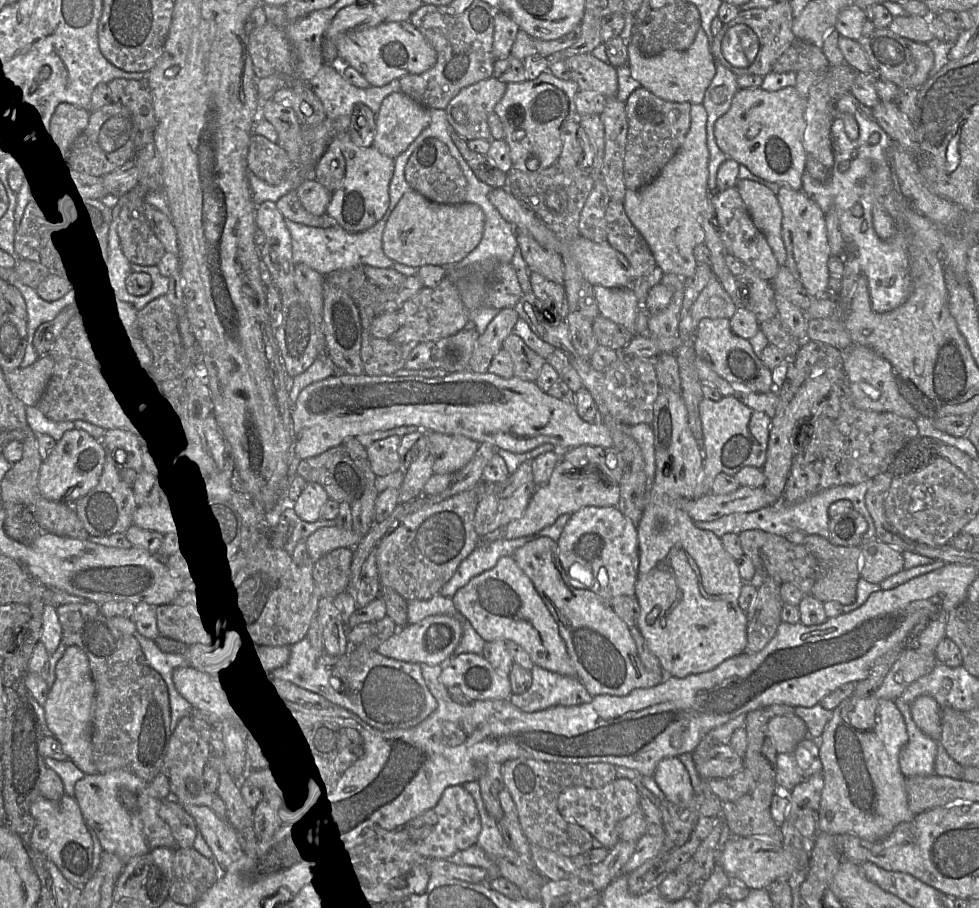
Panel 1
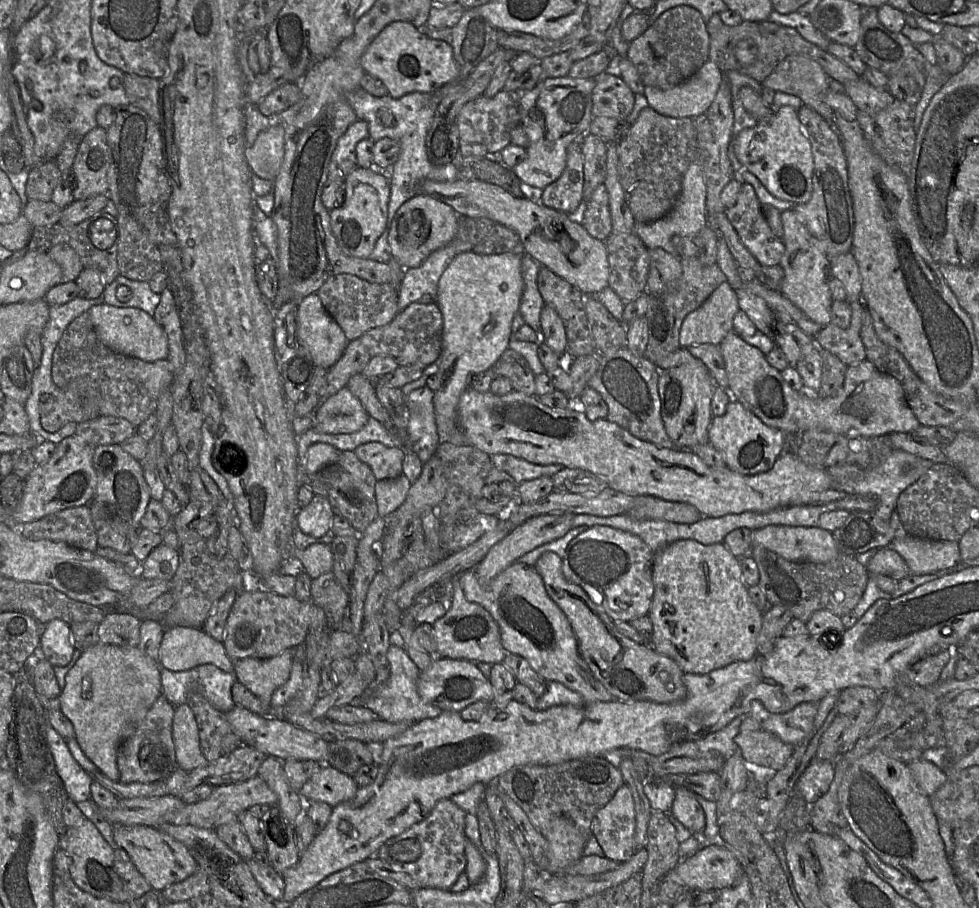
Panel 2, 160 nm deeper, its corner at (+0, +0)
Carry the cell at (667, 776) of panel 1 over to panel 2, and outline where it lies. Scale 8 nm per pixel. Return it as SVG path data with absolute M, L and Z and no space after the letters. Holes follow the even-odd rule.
M676 787L672 813L692 834L701 834L704 831L706 819L696 795L684 787Z

